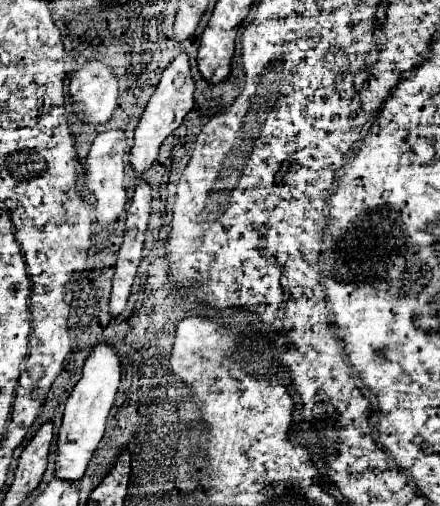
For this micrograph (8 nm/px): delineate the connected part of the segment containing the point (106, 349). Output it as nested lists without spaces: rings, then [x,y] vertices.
[[[97,342],[89,350],[89,356],[83,362],[81,378],[65,402],[65,416],[59,428],[59,442],[57,442],[57,448],[59,448],[57,468],[55,468],[57,478],[77,482],[83,476],[97,444],[103,438],[105,422],[115,402],[119,382],[121,382],[121,358],[115,352],[115,346],[111,342]]]

